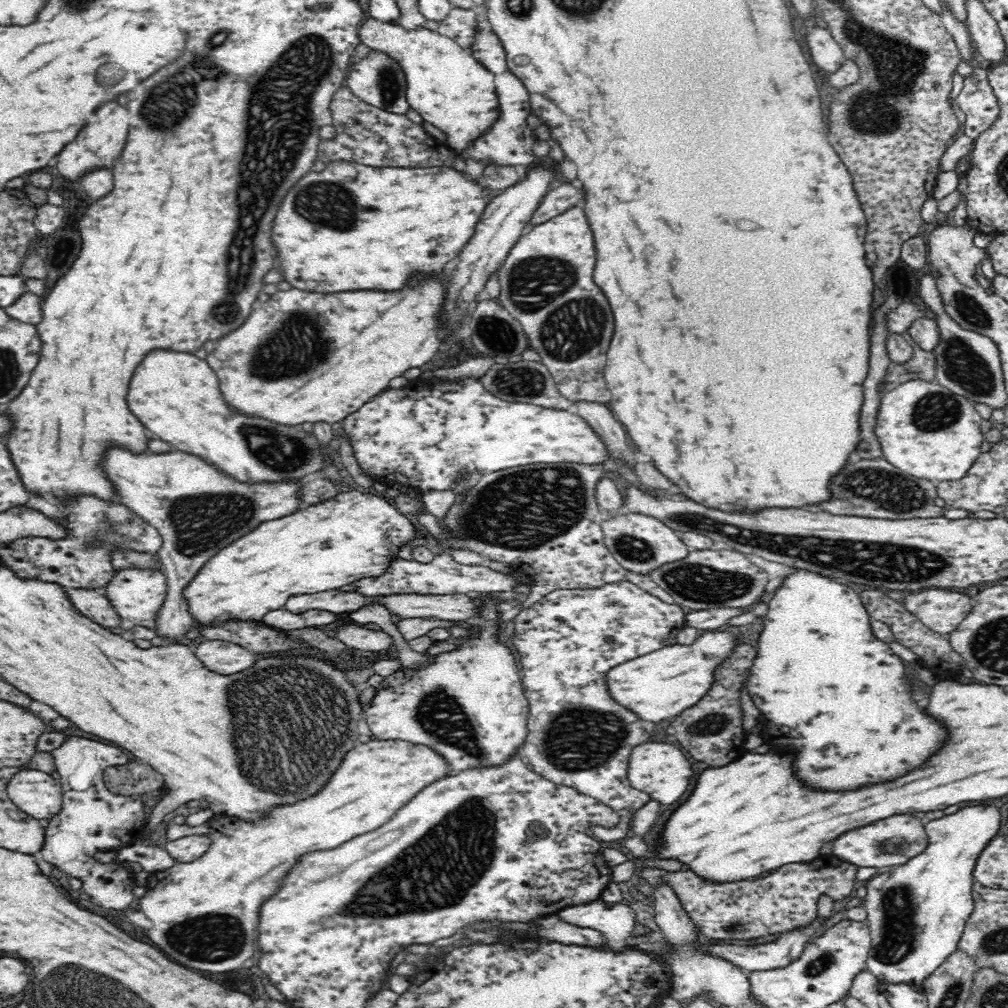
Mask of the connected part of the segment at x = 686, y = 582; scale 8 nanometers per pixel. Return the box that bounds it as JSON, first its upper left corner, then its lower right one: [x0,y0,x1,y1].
[648,549,769,610]

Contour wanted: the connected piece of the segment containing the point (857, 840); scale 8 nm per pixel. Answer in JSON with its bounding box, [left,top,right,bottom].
[832,814,928,868]

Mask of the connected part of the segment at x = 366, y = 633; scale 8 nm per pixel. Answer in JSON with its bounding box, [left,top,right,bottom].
[334,621,392,652]

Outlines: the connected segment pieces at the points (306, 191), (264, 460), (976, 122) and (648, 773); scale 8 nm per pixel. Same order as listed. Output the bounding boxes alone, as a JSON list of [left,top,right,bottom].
[[272,161,498,292],[128,350,325,482],[956,67,1000,138],[628,741,692,804]]

